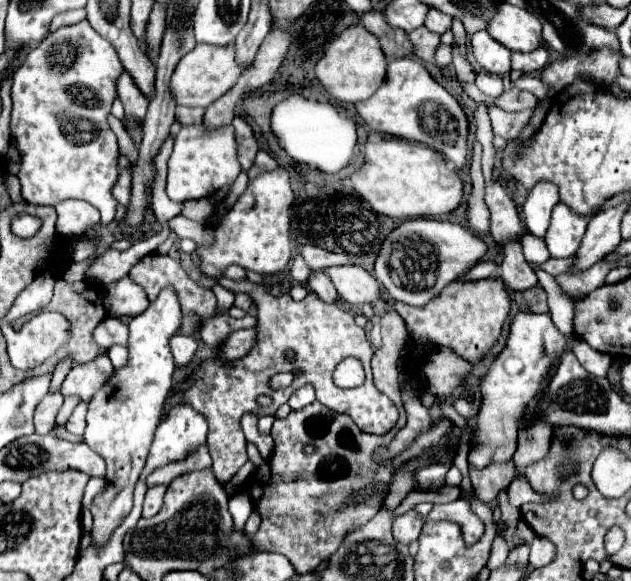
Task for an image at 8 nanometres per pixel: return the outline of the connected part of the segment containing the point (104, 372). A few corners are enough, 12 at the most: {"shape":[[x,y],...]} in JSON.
{"shape":[[107,355],[75,365],[61,395],[89,403],[115,367]]}

